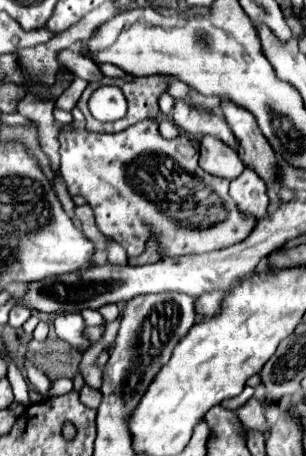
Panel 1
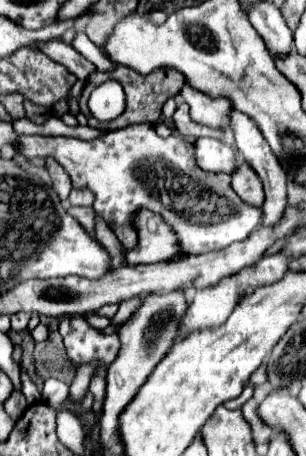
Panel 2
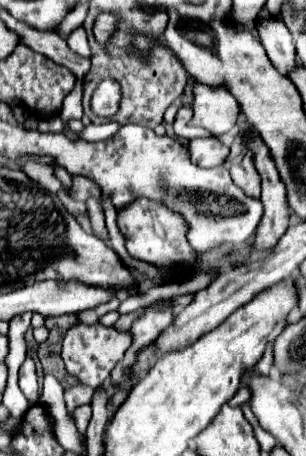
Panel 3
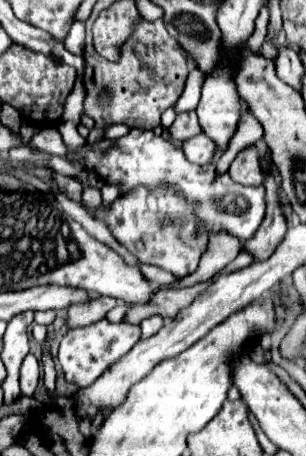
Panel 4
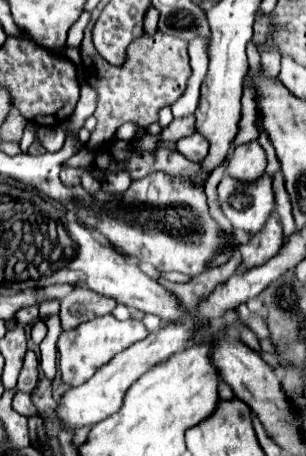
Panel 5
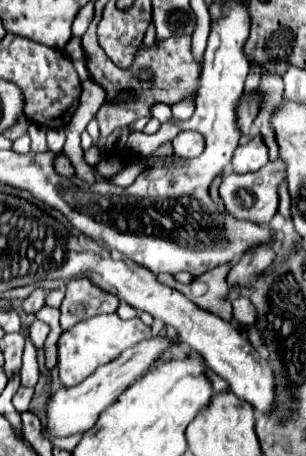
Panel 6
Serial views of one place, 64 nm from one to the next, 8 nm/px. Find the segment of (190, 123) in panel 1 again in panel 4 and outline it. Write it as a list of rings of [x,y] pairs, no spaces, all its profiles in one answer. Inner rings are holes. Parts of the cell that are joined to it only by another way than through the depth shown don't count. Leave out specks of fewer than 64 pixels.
[[[184,112],[184,114],[178,114],[174,124],[168,128],[168,134],[174,138],[174,140],[186,140],[186,138],[192,138],[196,134],[200,134],[200,126],[198,126],[198,118],[196,118],[196,112]]]

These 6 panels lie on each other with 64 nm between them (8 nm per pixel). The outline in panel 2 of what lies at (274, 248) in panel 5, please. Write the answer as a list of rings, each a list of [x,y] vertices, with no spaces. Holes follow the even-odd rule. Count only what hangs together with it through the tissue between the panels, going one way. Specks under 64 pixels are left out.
[[[232,110],[232,114],[230,114],[230,128],[234,130],[234,136],[236,136],[236,148],[244,154],[246,162],[256,170],[256,174],[260,176],[260,180],[264,184],[262,226],[276,226],[282,220],[284,210],[288,206],[288,196],[286,196],[286,182],[288,182],[288,178],[286,178],[286,172],[284,172],[284,168],[280,168],[280,162],[272,154],[272,150],[270,150],[268,142],[264,140],[262,132],[256,128],[256,124],[248,116],[244,116],[242,112]]]

